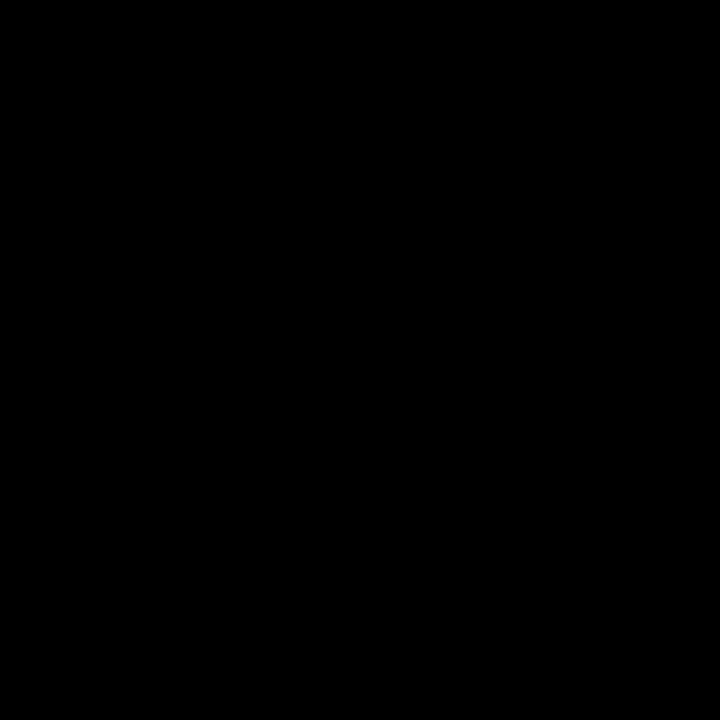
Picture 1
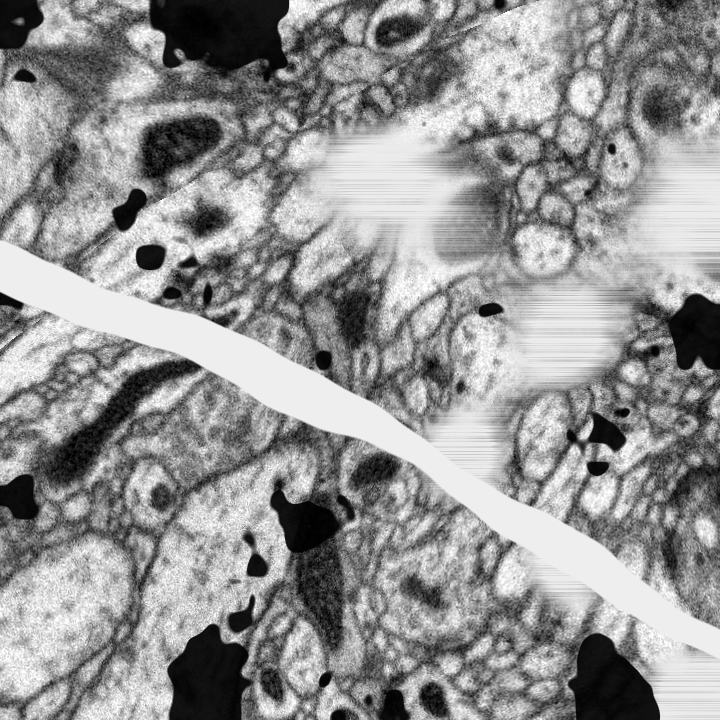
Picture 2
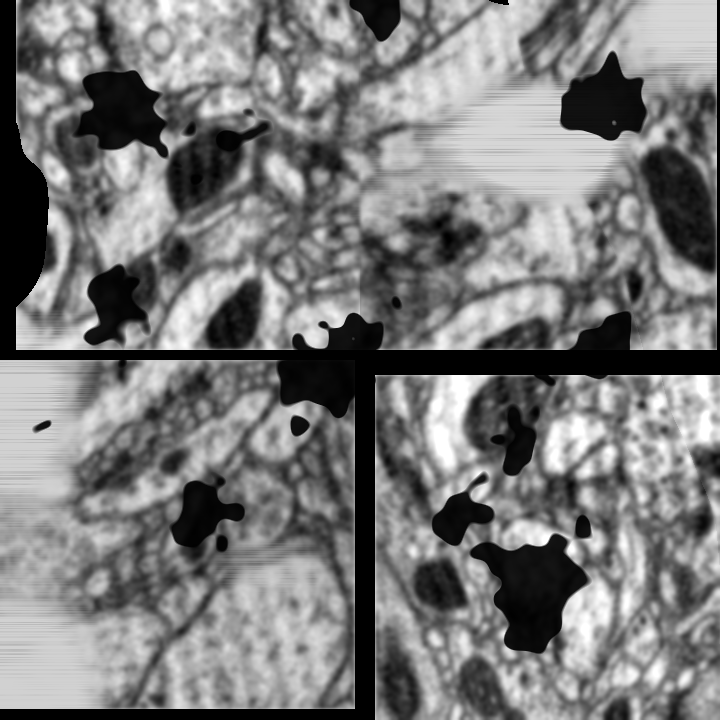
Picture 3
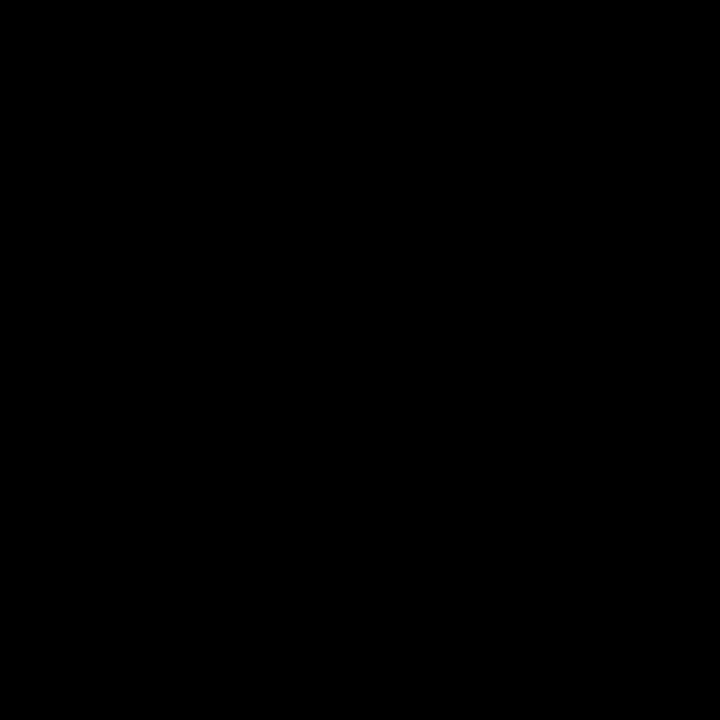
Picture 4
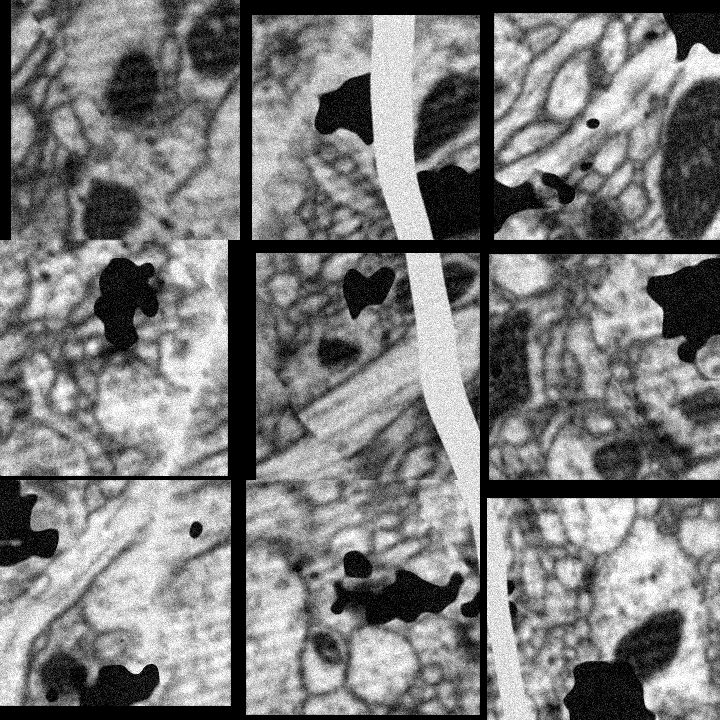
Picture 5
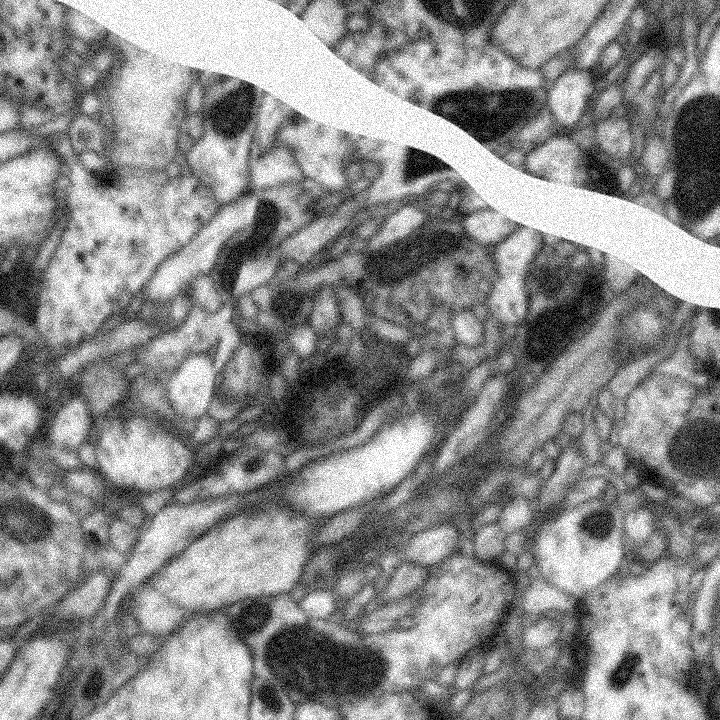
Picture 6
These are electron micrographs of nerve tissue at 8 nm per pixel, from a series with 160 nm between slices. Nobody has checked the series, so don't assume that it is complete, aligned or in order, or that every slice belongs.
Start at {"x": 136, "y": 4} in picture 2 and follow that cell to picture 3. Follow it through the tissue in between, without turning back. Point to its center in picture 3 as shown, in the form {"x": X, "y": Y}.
{"x": 267, "y": 74}

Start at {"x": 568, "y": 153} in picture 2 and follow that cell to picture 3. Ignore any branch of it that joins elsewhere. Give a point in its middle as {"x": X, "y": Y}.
{"x": 624, "y": 251}

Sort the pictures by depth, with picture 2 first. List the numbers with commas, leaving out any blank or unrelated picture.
2, 3, 5, 6

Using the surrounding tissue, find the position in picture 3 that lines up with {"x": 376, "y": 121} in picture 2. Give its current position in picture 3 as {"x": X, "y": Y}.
{"x": 394, "y": 253}

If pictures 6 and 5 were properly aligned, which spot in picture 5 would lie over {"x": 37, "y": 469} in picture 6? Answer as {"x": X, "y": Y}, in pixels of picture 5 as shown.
{"x": 45, "y": 426}

